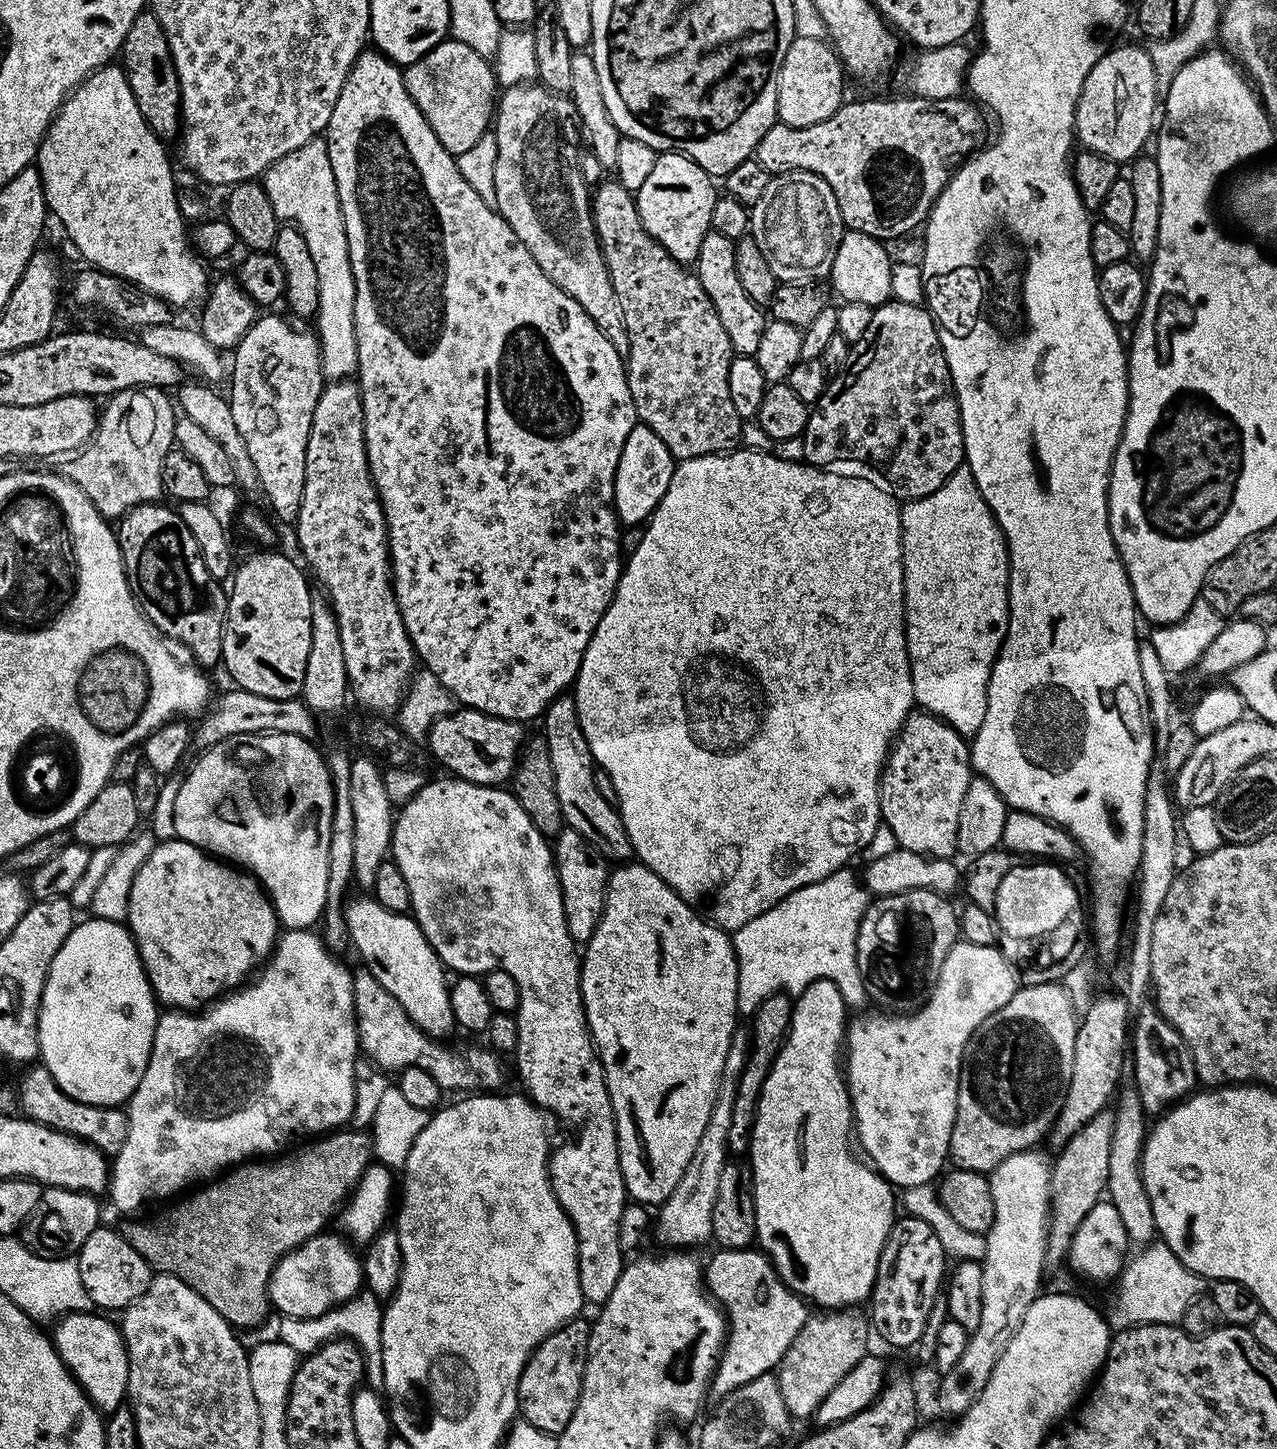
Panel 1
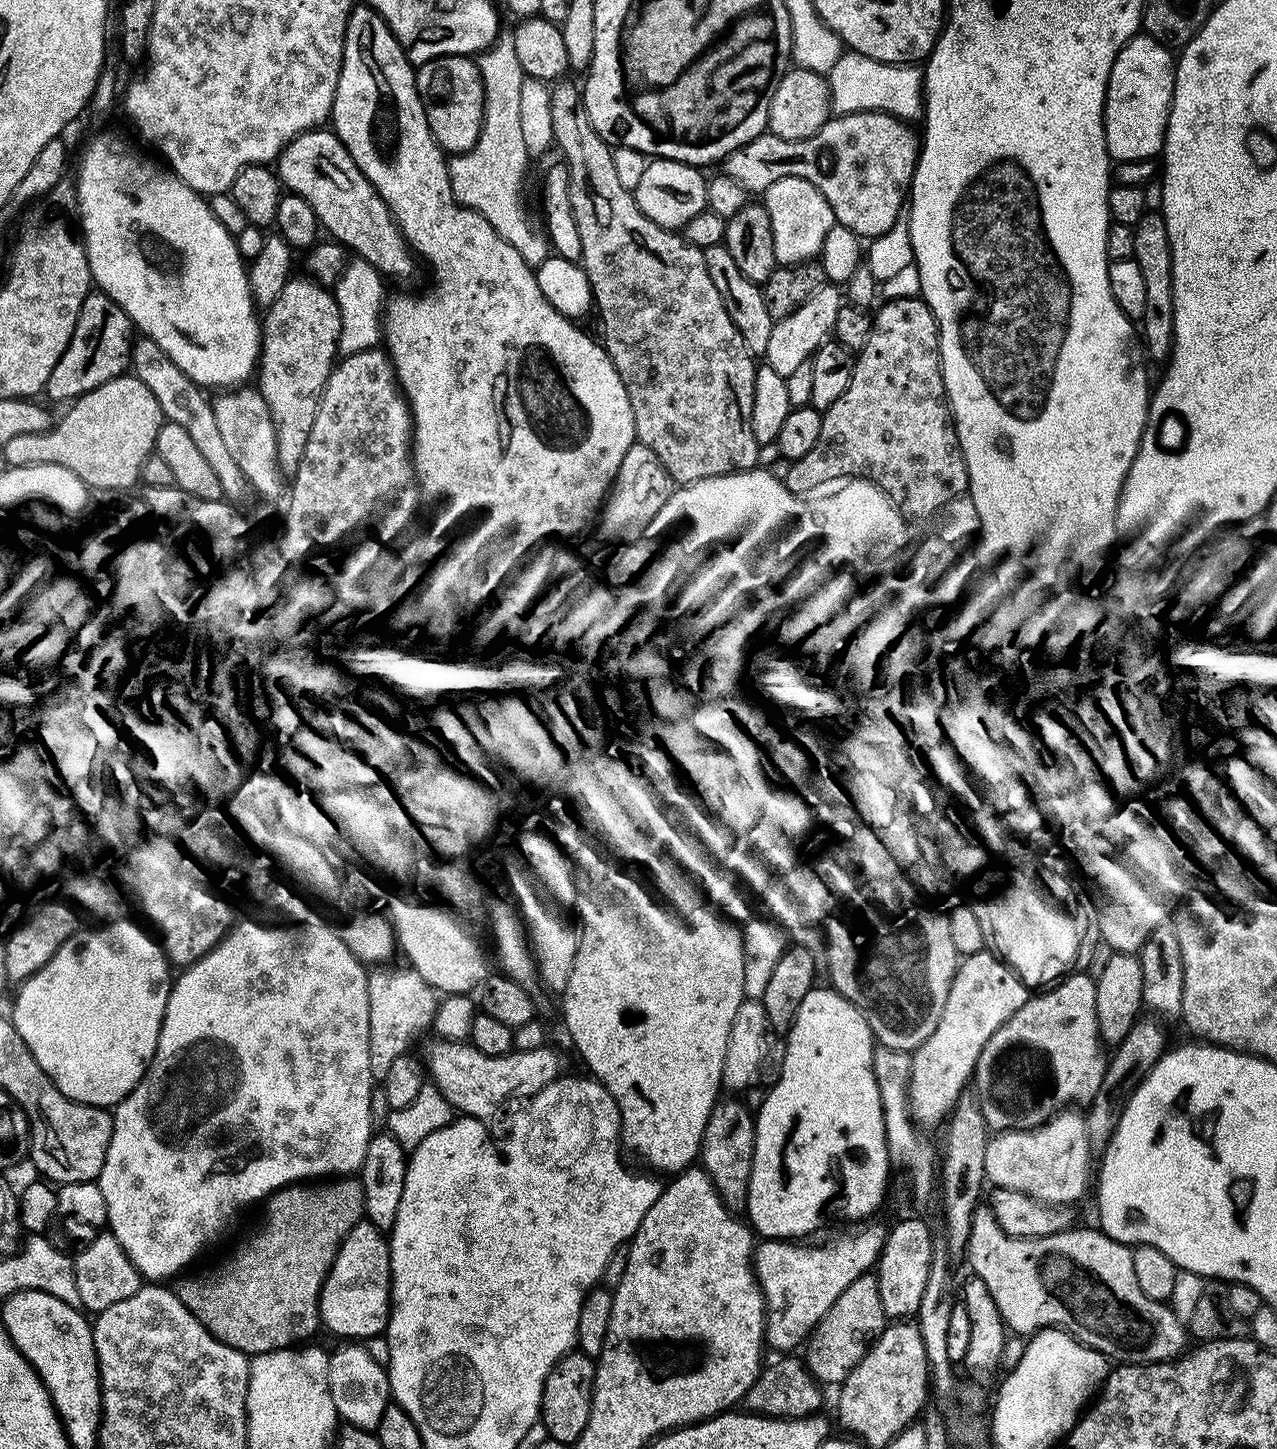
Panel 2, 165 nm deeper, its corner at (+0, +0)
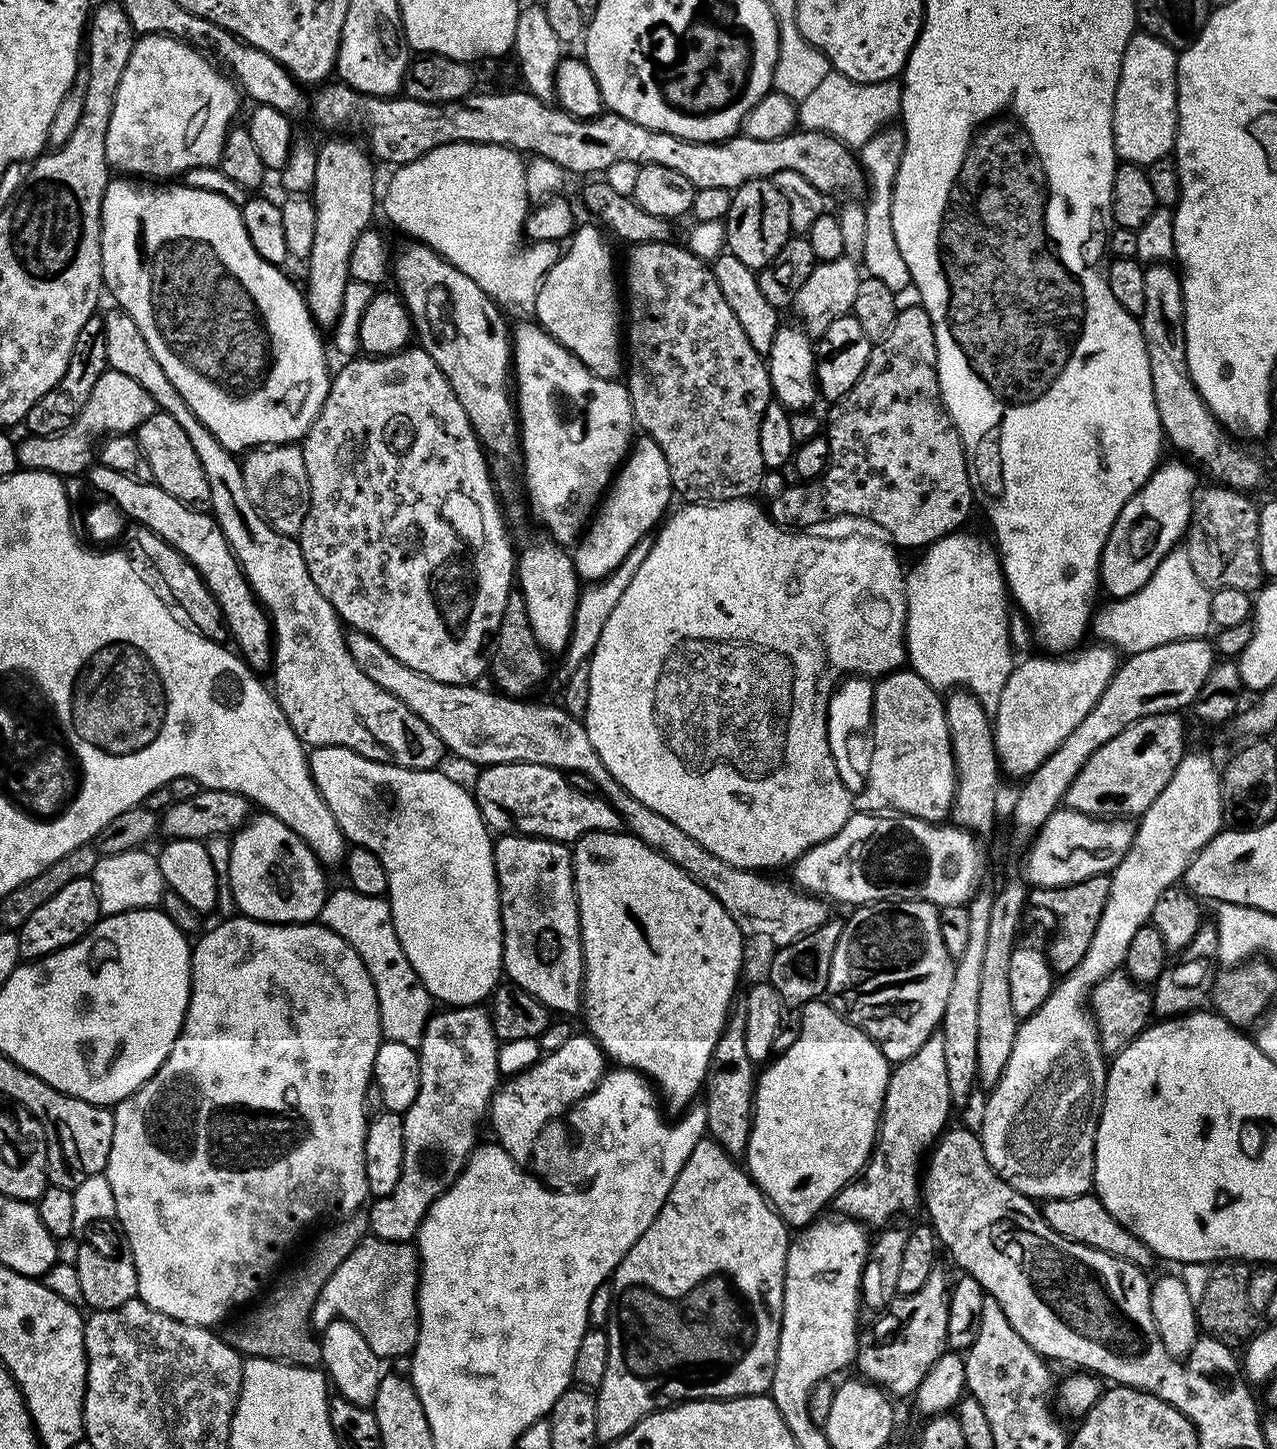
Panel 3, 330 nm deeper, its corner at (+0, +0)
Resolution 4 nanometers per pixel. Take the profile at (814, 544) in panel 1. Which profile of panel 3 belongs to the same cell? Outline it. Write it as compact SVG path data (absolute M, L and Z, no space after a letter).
M755 499L746 500L718 500L715 502L688 502L680 508L668 521L659 525L660 533L652 540L650 554L646 554L646 560L642 566L638 566L638 574L630 578L630 586L626 586L626 594L618 598L618 606L614 606L614 614L606 618L606 626L602 626L602 638L598 638L598 646L592 651L589 680L588 709L583 714L584 729L590 734L590 742L594 742L594 750L598 750L598 758L610 770L610 774L621 784L628 793L642 806L650 806L650 810L658 810L662 818L670 818L674 826L679 826L681 830L686 830L698 846L706 846L714 858L722 858L735 868L746 868L749 870L772 870L768 868L780 868L791 866L803 854L807 848L813 848L818 842L838 834L842 826L846 826L848 817L854 812L854 796L849 793L839 778L838 767L831 754L830 742L827 732L827 712L830 689L833 687L832 676L843 677L845 674L855 674L857 677L879 678L889 672L897 671L905 663L906 649L904 647L904 577L905 569L900 569L900 560L896 557L897 549L891 543L876 544L872 536L848 536L845 540L827 540L824 536L808 536L804 530L789 530L782 525L772 521L771 515L764 512L756 505Z

